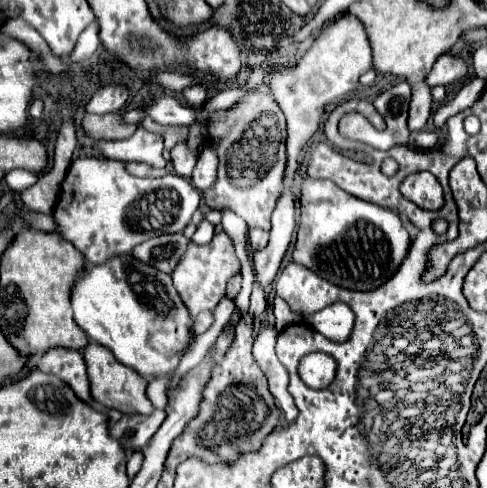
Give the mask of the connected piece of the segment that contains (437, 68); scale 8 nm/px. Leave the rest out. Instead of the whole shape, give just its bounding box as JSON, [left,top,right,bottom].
[426,54,468,88]

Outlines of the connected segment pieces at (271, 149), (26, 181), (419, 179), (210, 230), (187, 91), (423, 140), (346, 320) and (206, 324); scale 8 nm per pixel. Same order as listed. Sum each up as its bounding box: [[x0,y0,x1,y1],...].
[[198,90,288,230],[4,168,36,192],[400,172,444,210],[192,220,214,244],[182,86,206,108],[414,130,438,148],[304,303,355,344],[192,312,212,336]]

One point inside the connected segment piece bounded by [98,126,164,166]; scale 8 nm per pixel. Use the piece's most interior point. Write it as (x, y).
(144, 146)

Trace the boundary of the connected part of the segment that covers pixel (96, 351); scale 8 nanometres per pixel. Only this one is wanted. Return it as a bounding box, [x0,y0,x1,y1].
[84,342,154,414]

